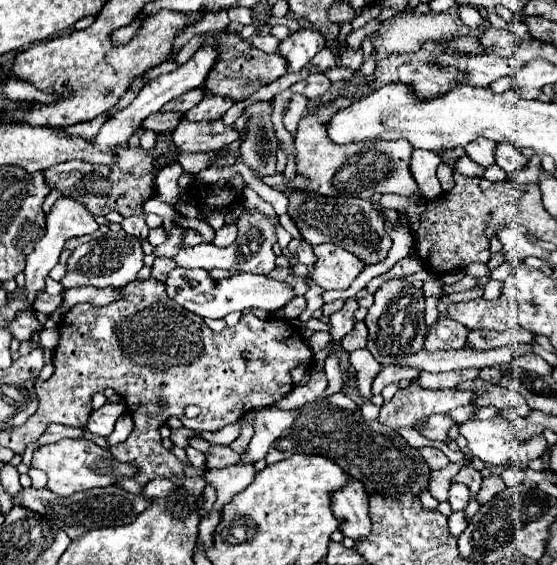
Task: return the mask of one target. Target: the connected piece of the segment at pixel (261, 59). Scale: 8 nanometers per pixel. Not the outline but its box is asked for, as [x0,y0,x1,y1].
[201,31,287,103]

